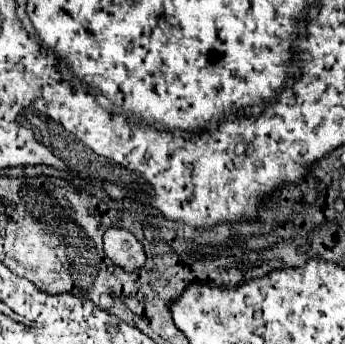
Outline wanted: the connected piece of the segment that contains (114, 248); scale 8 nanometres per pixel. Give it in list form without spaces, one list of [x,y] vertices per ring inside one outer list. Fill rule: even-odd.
[[[107,229],[103,235],[105,255],[125,271],[135,271],[145,263],[145,253],[141,243],[129,231]]]

